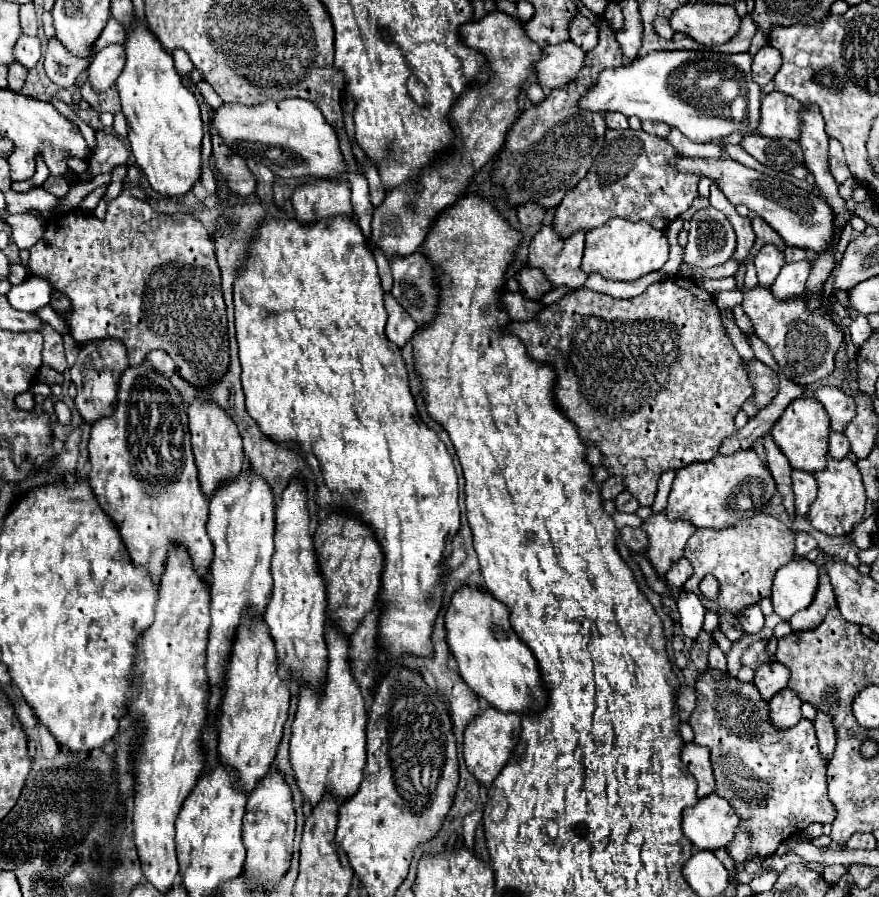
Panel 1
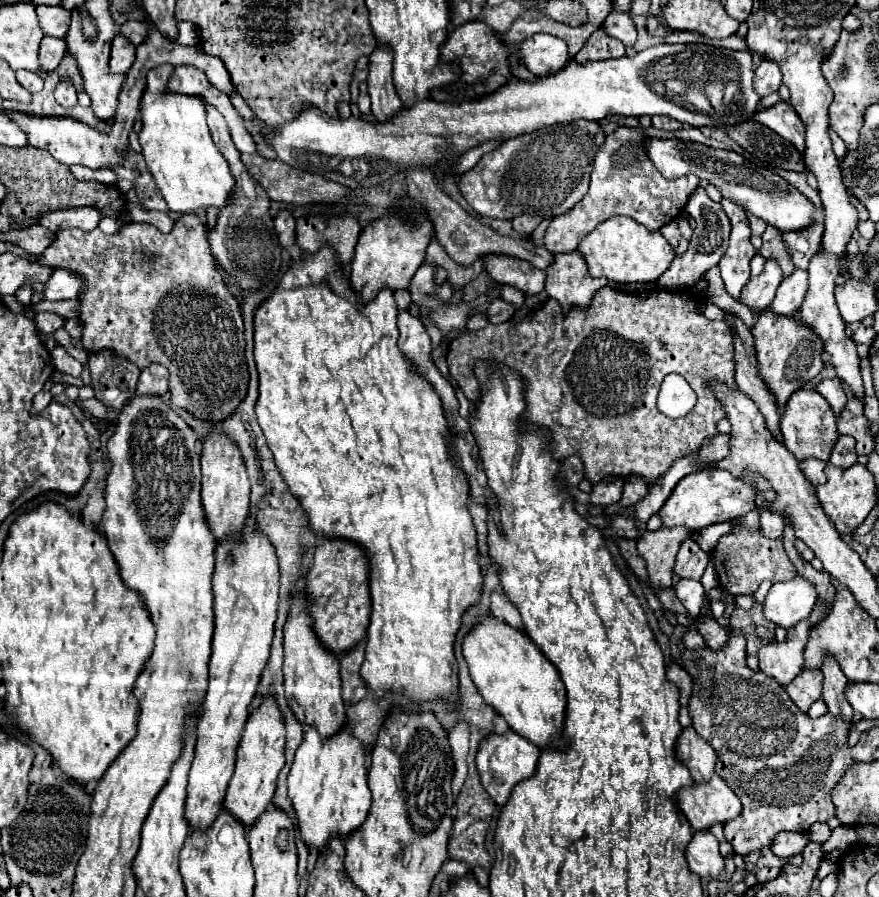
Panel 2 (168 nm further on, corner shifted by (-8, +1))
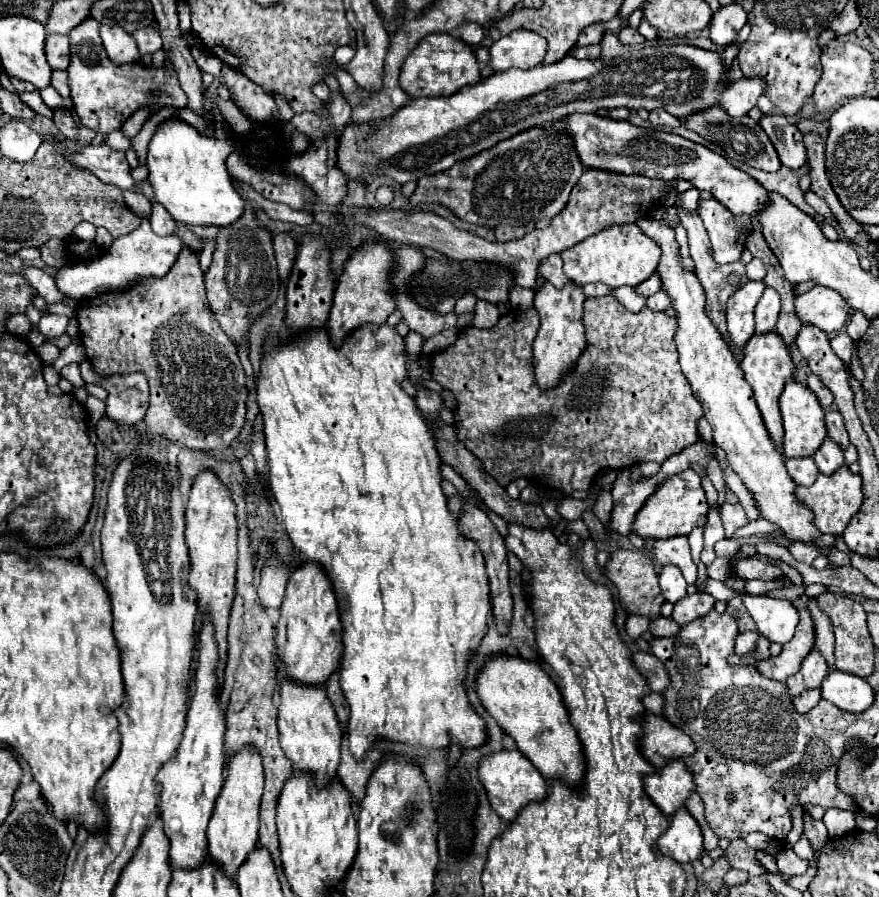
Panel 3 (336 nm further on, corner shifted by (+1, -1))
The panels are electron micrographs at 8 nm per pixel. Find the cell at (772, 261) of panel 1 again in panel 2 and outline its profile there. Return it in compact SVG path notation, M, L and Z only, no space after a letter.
M768 260L766 266L764 266L764 272L760 276L752 276L746 282L746 286L742 288L740 302L744 306L748 306L758 316L766 308L770 308L780 282L782 282L780 266L774 264L772 260Z

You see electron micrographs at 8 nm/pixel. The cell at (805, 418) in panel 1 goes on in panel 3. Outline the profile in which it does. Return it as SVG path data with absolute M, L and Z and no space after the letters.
M787 382L785 390L779 398L779 406L781 406L781 414L783 414L783 428L785 428L785 436L783 436L783 456L785 458L805 458L805 456L813 456L815 450L819 450L819 446L823 444L827 430L825 430L825 412L817 400L817 396L803 384L799 382Z

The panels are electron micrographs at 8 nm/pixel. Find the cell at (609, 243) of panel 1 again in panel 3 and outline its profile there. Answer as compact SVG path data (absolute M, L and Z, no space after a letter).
M613 224L599 234L593 234L579 242L577 246L571 246L561 252L561 258L565 262L565 274L569 280L577 284L589 284L589 282L603 282L613 288L619 286L639 286L649 278L657 262L661 258L659 246L645 236L635 224Z

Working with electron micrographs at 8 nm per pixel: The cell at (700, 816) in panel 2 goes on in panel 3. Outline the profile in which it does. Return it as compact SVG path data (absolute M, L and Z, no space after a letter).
M675 760L657 774L645 778L645 792L649 792L649 798L663 814L673 816L677 810L685 808L685 800L697 792L697 784L693 782L693 772L685 766L685 762Z

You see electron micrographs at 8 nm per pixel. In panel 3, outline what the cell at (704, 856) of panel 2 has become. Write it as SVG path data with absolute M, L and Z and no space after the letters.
M679 810L671 818L669 830L657 840L657 846L663 854L687 864L699 860L703 854L703 834L695 818L687 810Z

